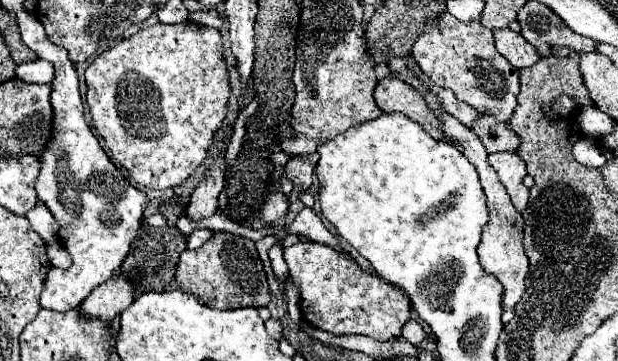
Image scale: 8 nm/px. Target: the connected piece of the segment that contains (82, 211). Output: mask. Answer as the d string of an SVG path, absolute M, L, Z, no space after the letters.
M35 40L35 44L41 48L31 50L55 66L55 78L51 82L53 136L41 154L41 172L35 182L35 190L37 198L57 218L59 240L73 258L73 266L67 268L67 272L55 272L55 268L49 270L39 304L41 308L65 312L79 306L95 286L105 282L109 274L121 266L129 252L131 240L141 226L147 196L125 180L121 170L109 160L93 130L89 128L83 114L79 78L73 62L67 56L67 50L45 48L49 46L47 40Z

